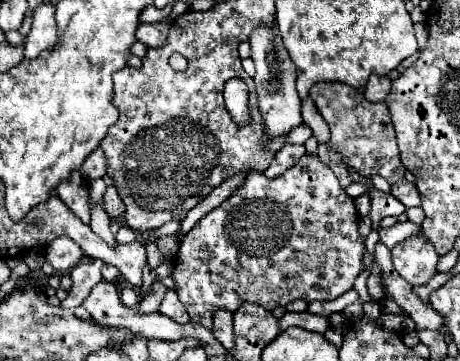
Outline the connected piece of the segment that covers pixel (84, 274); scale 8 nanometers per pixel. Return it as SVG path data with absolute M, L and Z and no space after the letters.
M93 261L93 263L79 263L73 271L71 271L71 279L73 279L73 287L67 295L67 299L61 301L63 309L75 309L83 303L83 299L91 293L93 285L97 285L101 281L101 265L103 261Z

